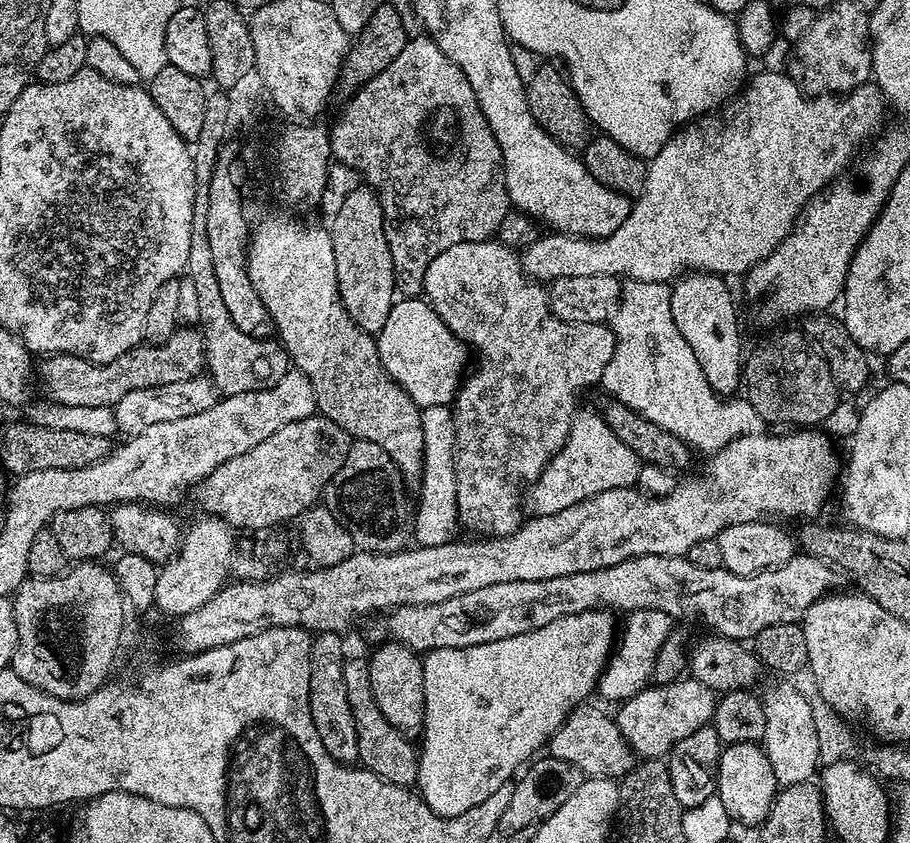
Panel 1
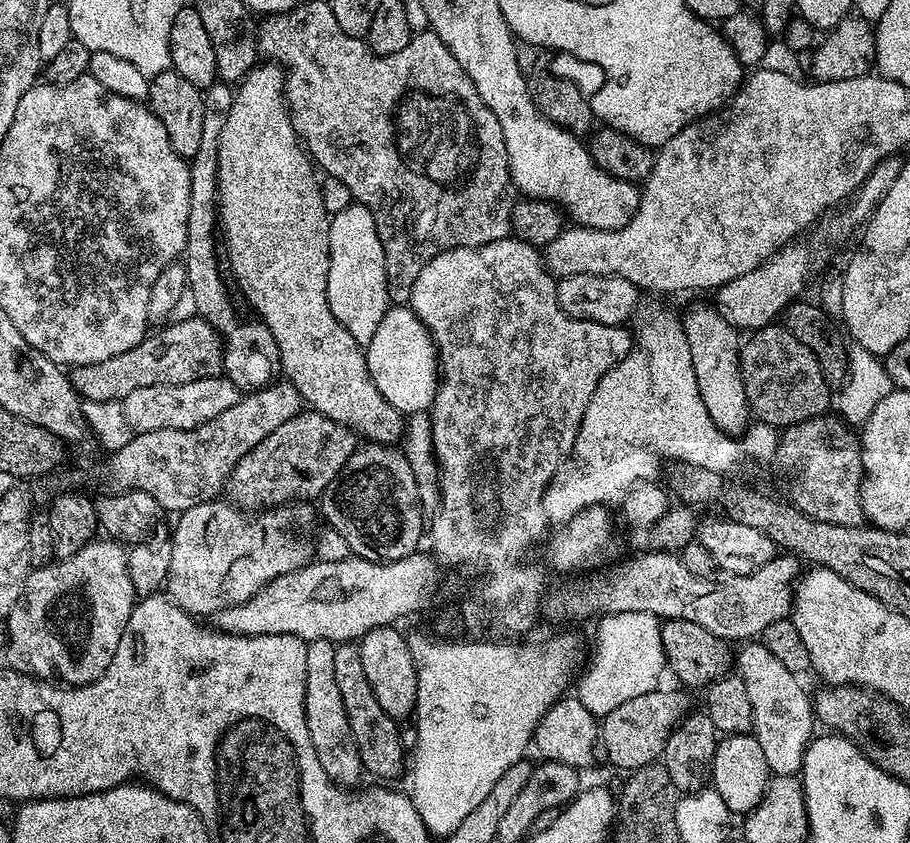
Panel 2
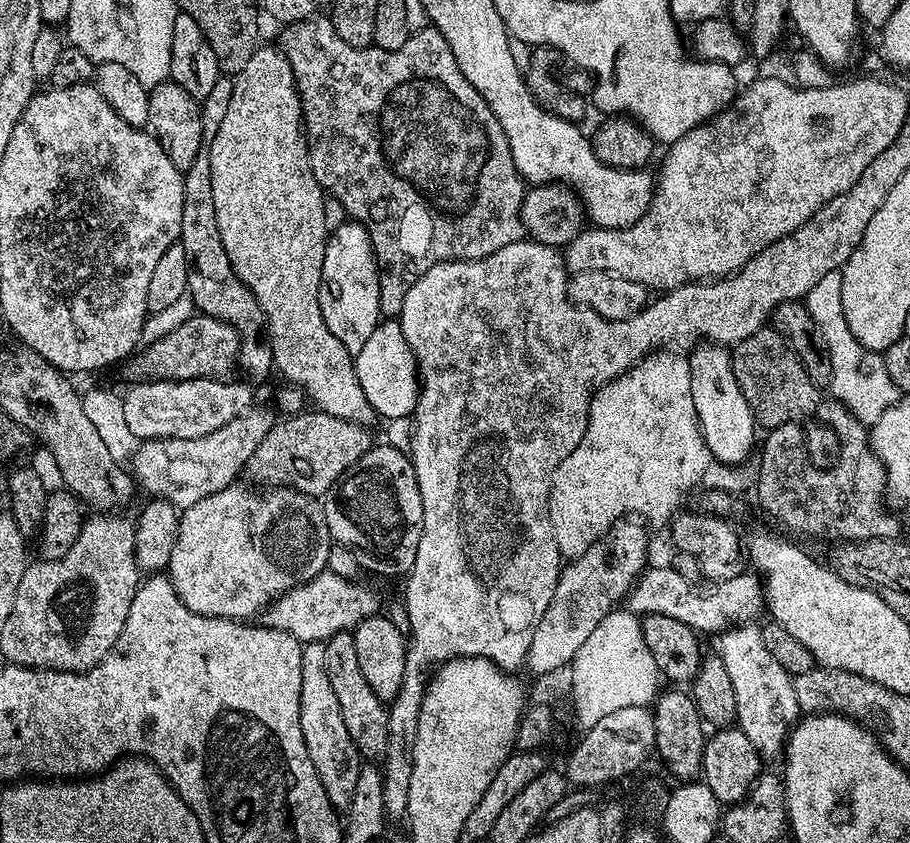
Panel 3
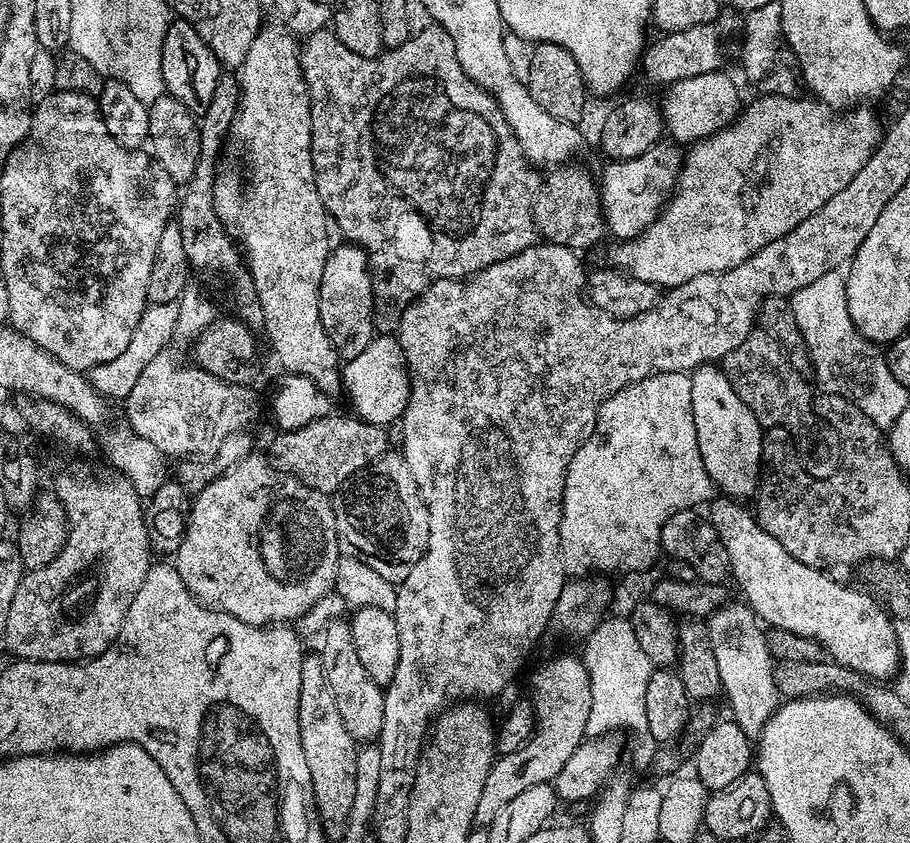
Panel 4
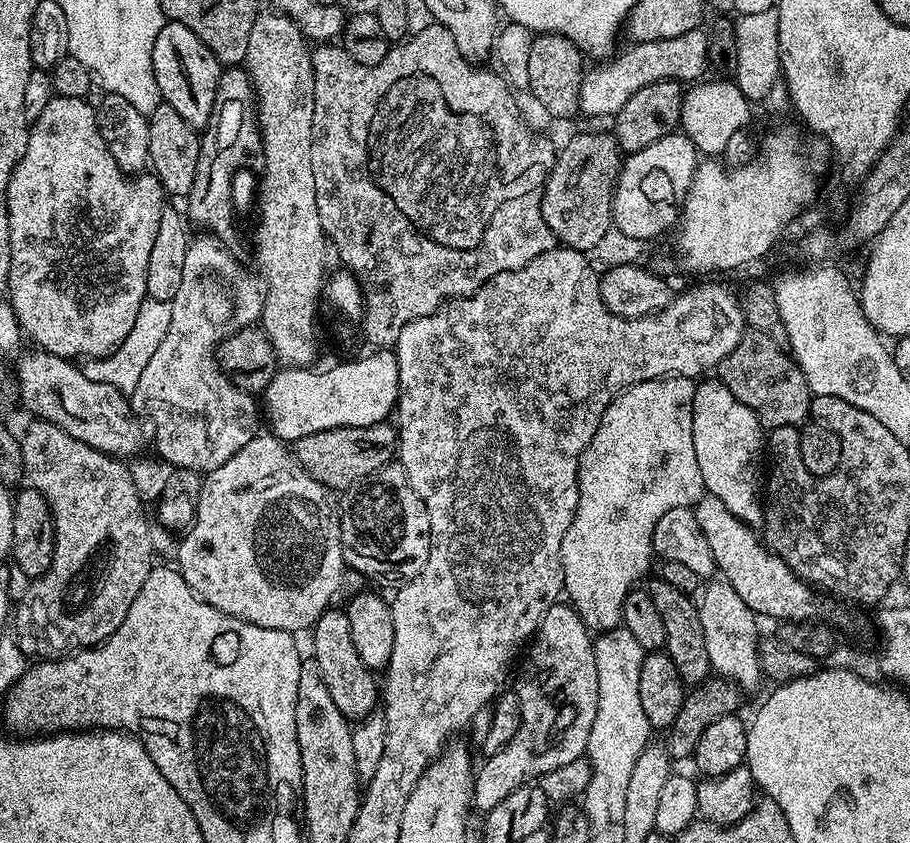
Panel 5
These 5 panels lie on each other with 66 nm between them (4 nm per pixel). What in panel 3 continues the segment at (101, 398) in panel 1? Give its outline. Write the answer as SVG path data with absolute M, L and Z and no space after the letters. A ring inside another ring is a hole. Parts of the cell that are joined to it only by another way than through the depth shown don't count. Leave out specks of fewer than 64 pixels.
M193 314L178 330L158 338L158 342L137 351L127 361L129 381L149 380L222 380L237 379L240 368L240 335L233 324L222 322L213 316Z

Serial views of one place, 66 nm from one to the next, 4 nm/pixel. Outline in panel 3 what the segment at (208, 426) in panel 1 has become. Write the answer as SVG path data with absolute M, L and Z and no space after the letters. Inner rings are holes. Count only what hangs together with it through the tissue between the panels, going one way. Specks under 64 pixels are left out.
M256 406L214 430L214 434L206 434L202 438L145 440L132 456L130 467L136 471L134 478L139 487L143 491L145 488L149 497L169 500L177 510L183 510L237 483L239 476L236 475L247 469L250 454L258 450L258 442L266 438L273 423L271 410Z

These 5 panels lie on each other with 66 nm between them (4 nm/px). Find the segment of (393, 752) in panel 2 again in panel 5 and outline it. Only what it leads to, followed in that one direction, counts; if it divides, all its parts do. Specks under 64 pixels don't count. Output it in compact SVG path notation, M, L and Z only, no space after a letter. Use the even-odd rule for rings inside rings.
M330 606L316 620L310 629L312 635L311 655L318 662L322 682L334 698L334 706L350 722L359 722L365 716L373 715L378 708L378 680L375 680L373 669L367 668L354 650L354 637L350 635L350 618L343 607Z

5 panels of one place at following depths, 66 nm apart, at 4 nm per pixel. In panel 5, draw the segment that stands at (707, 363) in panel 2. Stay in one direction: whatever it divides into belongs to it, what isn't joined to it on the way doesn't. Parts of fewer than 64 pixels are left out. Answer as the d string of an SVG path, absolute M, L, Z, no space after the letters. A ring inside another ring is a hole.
M704 378L696 385L692 403L694 454L698 454L698 470L702 470L705 493L730 510L743 524L760 526L764 523L762 499L762 472L760 476L760 448L762 452L762 425L760 419L719 379Z

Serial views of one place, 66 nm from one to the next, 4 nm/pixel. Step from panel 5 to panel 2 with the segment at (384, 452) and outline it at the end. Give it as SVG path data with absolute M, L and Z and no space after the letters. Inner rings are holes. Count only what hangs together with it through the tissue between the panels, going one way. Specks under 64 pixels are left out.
M301 410L290 422L282 422L274 434L266 434L250 454L246 454L234 466L234 470L228 475L226 485L227 499L237 508L243 508L249 514L259 514L265 508L279 508L282 504L294 504L297 502L315 501L334 482L334 478L346 466L350 454L358 447L358 437L346 426L326 418L320 412Z

